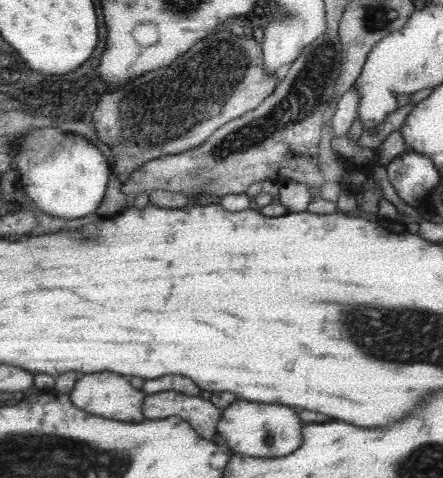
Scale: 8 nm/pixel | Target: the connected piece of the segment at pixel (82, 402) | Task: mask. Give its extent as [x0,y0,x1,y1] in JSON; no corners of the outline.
[68,373,145,422]

